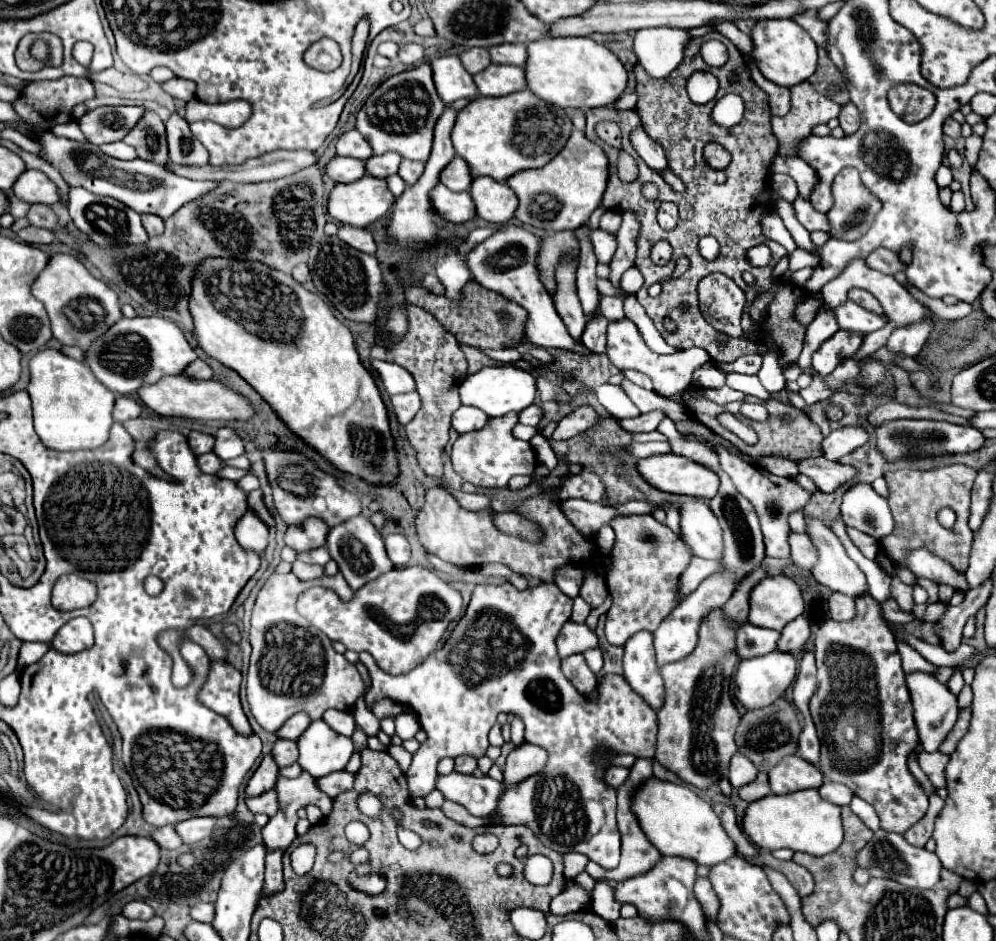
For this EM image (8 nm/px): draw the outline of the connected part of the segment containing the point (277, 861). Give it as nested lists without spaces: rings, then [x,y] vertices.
[[[266,849],[266,881],[264,881],[264,891],[262,895],[270,895],[276,891],[284,889],[282,881],[282,849]]]

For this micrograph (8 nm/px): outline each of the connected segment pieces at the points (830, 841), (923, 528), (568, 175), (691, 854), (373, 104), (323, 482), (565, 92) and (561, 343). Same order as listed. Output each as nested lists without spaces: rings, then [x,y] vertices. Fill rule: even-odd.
[[[804,789],[804,791],[788,793],[788,795],[766,795],[766,797],[758,799],[758,801],[752,801],[746,807],[742,829],[748,835],[748,839],[754,845],[758,845],[762,851],[782,849],[782,845],[792,845],[792,851],[800,851],[800,849],[794,849],[794,845],[798,845],[798,847],[802,847],[802,853],[808,853],[808,855],[826,855],[830,851],[836,851],[840,847],[840,843],[842,843],[840,807],[824,801],[818,795],[818,789]]]
[[[950,465],[942,469],[898,469],[884,473],[884,479],[890,489],[890,509],[892,517],[896,521],[894,533],[890,537],[884,537],[880,541],[880,547],[884,553],[902,565],[898,561],[898,553],[904,553],[906,549],[918,549],[926,547],[932,553],[938,553],[938,557],[944,557],[944,561],[950,561],[958,571],[968,569],[968,557],[970,557],[970,545],[972,545],[972,531],[966,523],[968,505],[970,505],[970,489],[976,479],[978,471],[974,471],[968,465]],[[942,507],[950,507],[956,511],[958,521],[952,529],[942,529],[942,525],[936,521],[936,513]]]
[[[572,131],[568,143],[558,157],[538,169],[526,169],[506,179],[508,187],[518,197],[516,219],[524,225],[532,225],[544,231],[574,231],[578,225],[586,225],[592,211],[602,203],[602,193],[608,181],[608,159],[600,145],[586,139],[582,131]]]
[[[650,777],[650,781],[634,795],[632,811],[650,843],[654,843],[666,857],[684,857],[696,865],[714,867],[736,855],[736,843],[722,829],[722,823],[712,811],[712,805],[684,785]]]
[[[420,63],[414,69],[406,69],[388,77],[366,101],[356,115],[356,129],[364,135],[376,155],[394,151],[404,159],[426,163],[432,149],[434,123],[444,109],[442,99],[434,93],[434,81],[430,77],[430,65]]]
[[[266,449],[262,455],[266,461],[268,479],[270,479],[270,485],[274,491],[274,503],[276,503],[282,519],[288,525],[300,523],[304,517],[314,515],[314,517],[322,517],[330,527],[334,527],[360,513],[358,497],[336,487],[336,479],[332,475],[316,469],[314,463],[304,459],[302,455],[280,453],[280,451],[270,451],[270,449]]]
[[[544,37],[528,45],[528,59],[524,65],[528,89],[562,109],[594,109],[614,103],[626,83],[628,75],[620,59],[604,45],[590,37]]]
[[[504,225],[484,243],[476,245],[476,249],[468,255],[468,265],[472,271],[472,279],[482,283],[486,289],[498,291],[508,299],[520,303],[524,309],[528,309],[526,341],[540,345],[544,349],[562,349],[562,351],[572,351],[580,357],[590,357],[592,351],[586,349],[566,331],[560,315],[554,311],[552,295],[544,287],[536,265],[538,253],[540,253],[540,237],[518,225]]]

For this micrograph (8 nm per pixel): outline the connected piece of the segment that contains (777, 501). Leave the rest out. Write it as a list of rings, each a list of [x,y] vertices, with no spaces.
[[[714,447],[722,469],[730,475],[732,483],[736,485],[736,489],[754,505],[758,517],[760,517],[760,525],[762,525],[762,533],[764,533],[764,545],[766,545],[766,557],[790,557],[790,527],[788,527],[788,515],[794,509],[804,509],[806,503],[810,501],[812,493],[806,491],[804,487],[800,487],[794,479],[788,477],[778,477],[768,473],[766,469],[746,463],[740,457],[728,453],[724,447]]]

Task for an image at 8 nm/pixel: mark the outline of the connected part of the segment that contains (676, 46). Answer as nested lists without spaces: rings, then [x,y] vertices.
[[[670,27],[640,29],[634,39],[638,63],[644,69],[648,69],[648,73],[656,79],[668,77],[670,71],[676,69],[678,63],[682,61],[682,51],[688,39],[690,35],[684,29]]]

